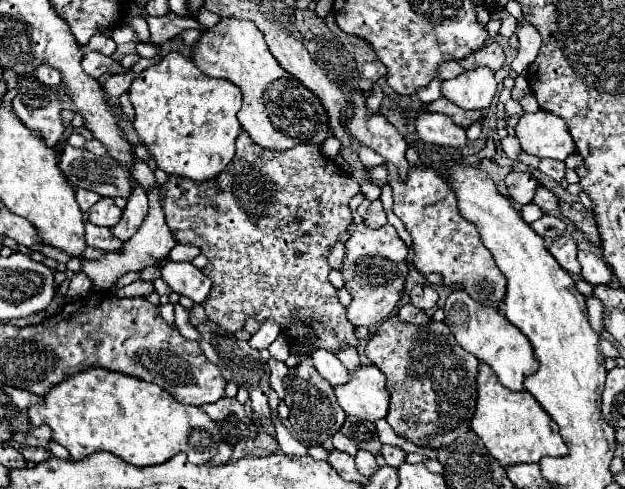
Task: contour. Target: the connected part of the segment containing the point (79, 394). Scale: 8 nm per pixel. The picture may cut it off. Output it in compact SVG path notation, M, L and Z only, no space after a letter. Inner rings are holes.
M105 368L83 370L51 386L51 390L43 396L43 402L29 408L29 420L33 424L51 426L53 440L65 446L73 460L83 460L85 456L93 452L107 450L121 456L133 466L153 466L153 464L167 462L177 452L185 452L189 456L189 462L205 464L215 456L217 444L221 440L217 424L199 406L181 404L157 384L151 384L151 382L145 382L121 372L105 370Z

